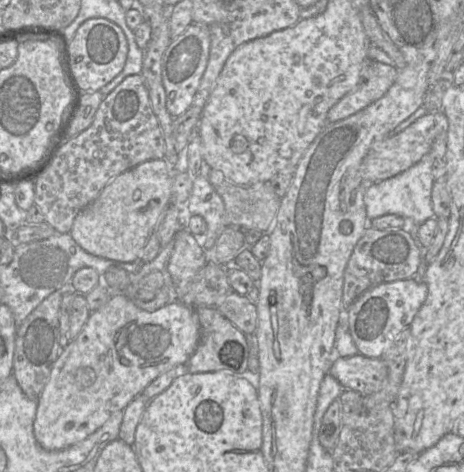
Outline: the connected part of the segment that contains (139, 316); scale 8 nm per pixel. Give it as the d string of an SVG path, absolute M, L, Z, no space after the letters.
M111 295L102 307L91 312L79 335L68 343L53 363L49 380L37 399L33 424L36 441L47 451L57 451L84 440L114 412L123 411L159 375L175 367L184 369L200 336L201 326L195 308L181 301L146 311L125 295Z

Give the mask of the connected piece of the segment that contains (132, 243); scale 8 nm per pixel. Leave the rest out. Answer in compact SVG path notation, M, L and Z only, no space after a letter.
M164 158L140 163L114 177L98 197L75 217L69 232L75 242L86 252L119 262L140 262L146 241L172 199L174 168Z

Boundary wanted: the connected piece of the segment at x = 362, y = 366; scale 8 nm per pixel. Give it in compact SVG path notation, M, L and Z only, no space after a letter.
M356 354L351 357L338 357L331 365L328 374L333 376L344 389L368 395L383 387L388 369L381 358Z

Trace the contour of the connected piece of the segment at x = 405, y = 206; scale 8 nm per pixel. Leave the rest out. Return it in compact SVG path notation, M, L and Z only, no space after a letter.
M442 133L438 136L434 140L430 151L408 170L392 178L368 186L364 196L364 203L369 221L384 215L400 216L406 220L407 228L415 233L415 229L419 225L434 217L431 200L434 184L432 164L435 160L444 159L445 157L447 148L446 134Z

